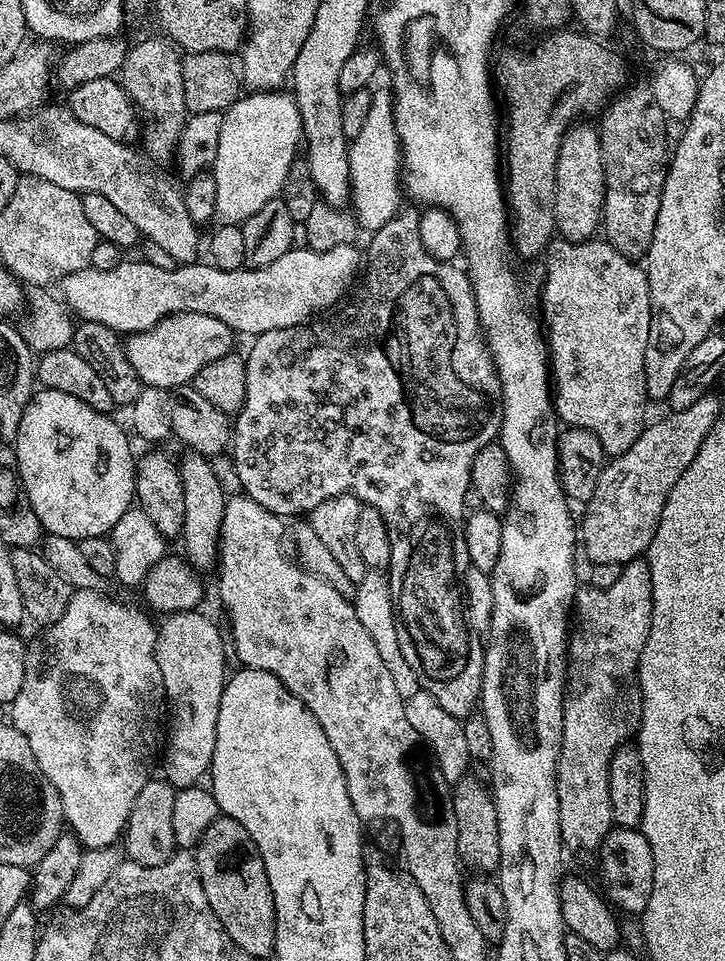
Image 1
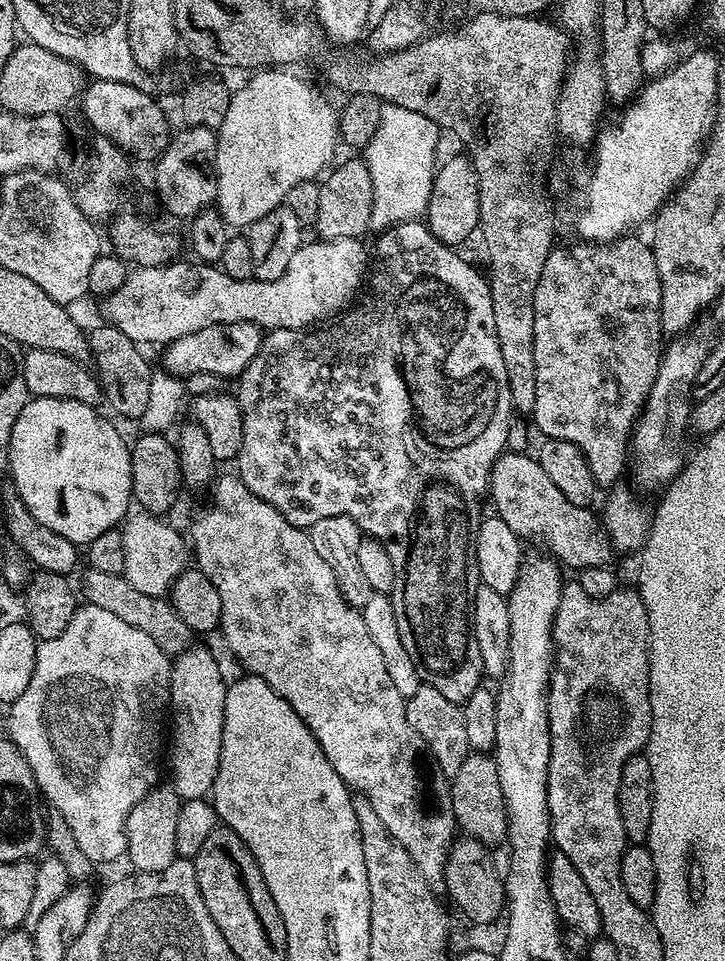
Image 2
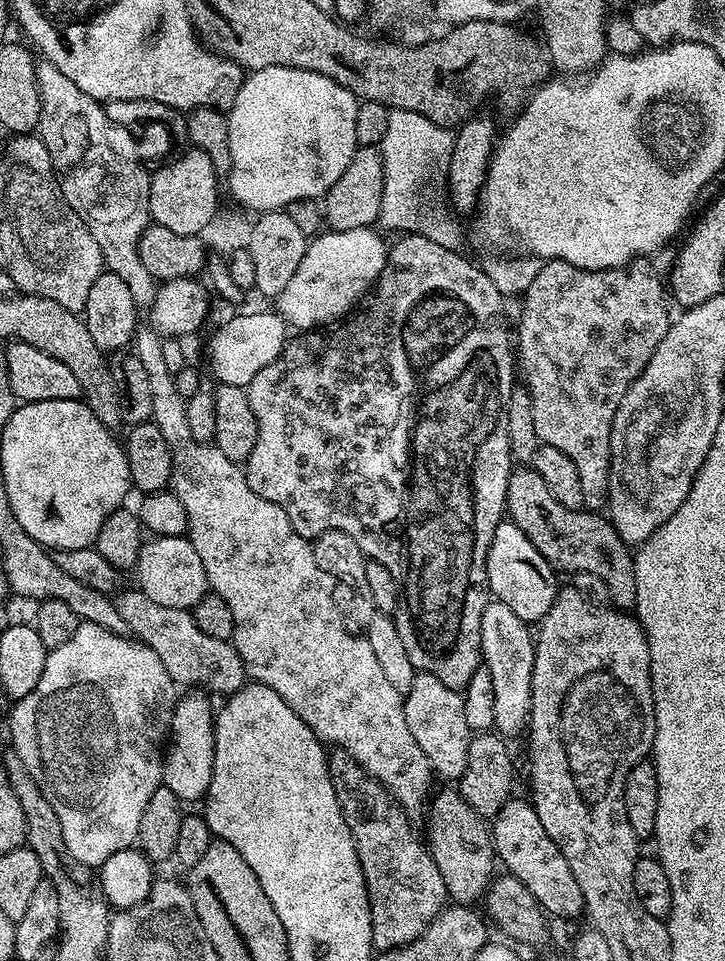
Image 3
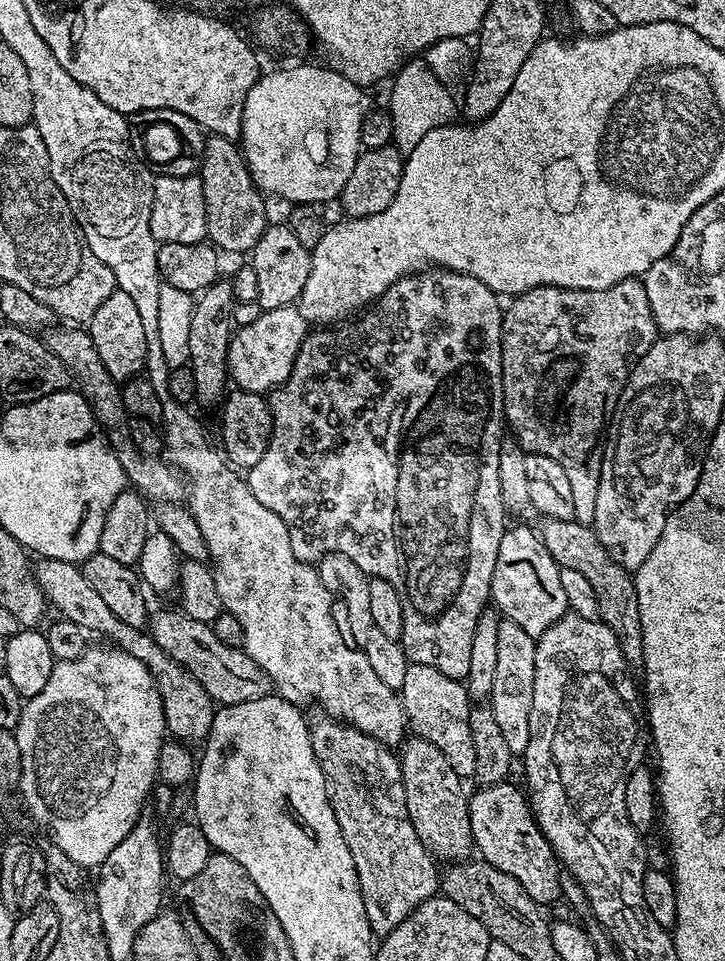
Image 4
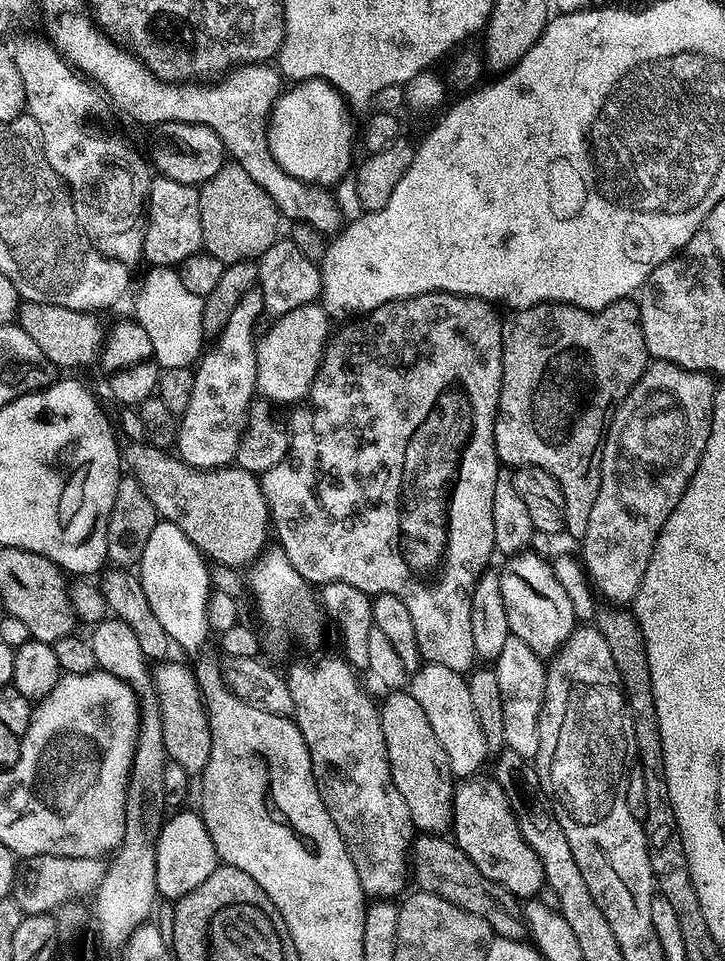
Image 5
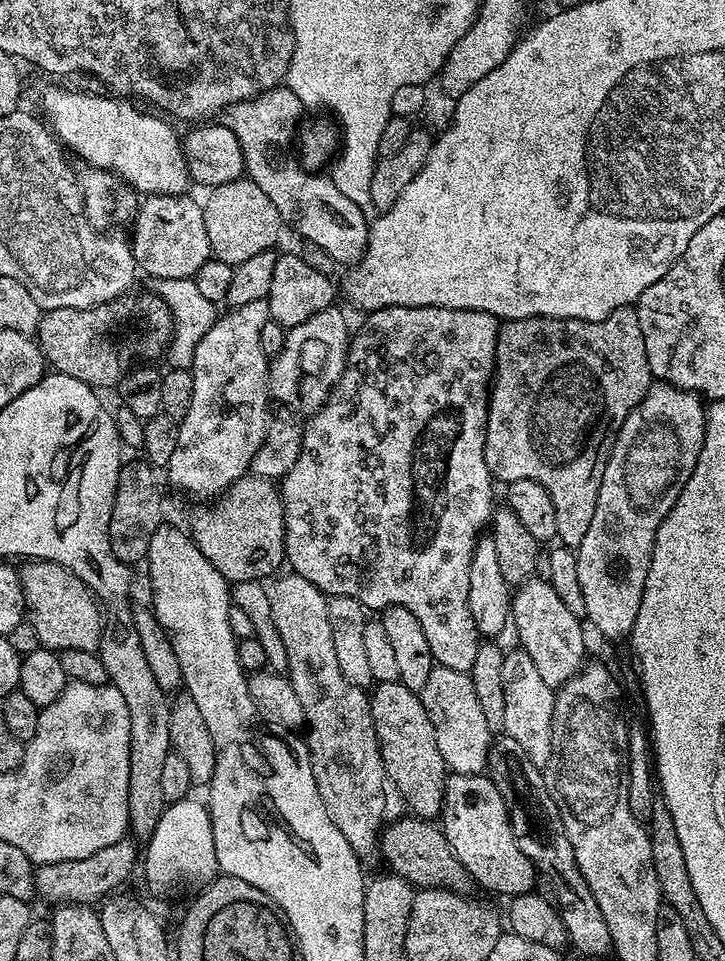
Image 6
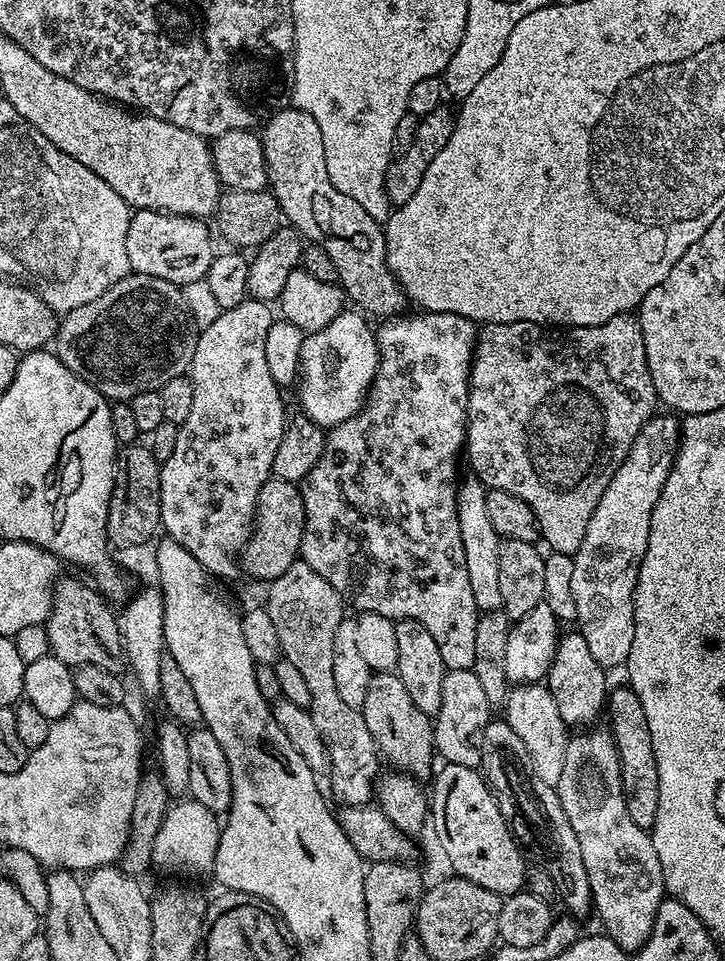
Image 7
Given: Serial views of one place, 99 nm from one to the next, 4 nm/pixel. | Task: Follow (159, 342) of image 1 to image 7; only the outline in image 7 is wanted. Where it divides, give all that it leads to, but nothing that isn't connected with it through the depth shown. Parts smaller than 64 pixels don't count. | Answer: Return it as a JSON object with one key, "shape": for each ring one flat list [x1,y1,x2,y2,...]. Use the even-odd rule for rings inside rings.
{"shape":[[342,311,330,326,307,333,302,342,298,373,299,407,304,415,325,430,358,415,368,399,372,379,376,377,380,361,376,333,373,325,368,325,363,319,367,320,359,311]]}

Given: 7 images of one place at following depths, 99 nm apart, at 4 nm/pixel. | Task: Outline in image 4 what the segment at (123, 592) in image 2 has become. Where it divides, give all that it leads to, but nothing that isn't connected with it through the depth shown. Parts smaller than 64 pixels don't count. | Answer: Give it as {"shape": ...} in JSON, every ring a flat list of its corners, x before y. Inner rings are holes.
{"shape":[[182,610,176,612,156,612,150,616,150,635,174,662,178,662,196,678,206,690,206,694,217,705,254,702,258,698,273,695,274,689,269,676,244,650,230,647,221,642,213,627,190,618]]}

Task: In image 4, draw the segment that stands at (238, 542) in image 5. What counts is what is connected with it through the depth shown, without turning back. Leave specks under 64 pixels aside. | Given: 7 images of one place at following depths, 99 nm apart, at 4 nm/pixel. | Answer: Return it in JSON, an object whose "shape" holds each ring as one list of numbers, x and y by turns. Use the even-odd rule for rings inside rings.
{"shape":[[53,326,43,333,42,339,44,345,54,354,54,358,58,358,62,366,66,366,75,387,90,406,98,426,104,431,109,446,114,450,114,458,118,458,118,466,122,466,125,481,141,496,157,505,181,503,186,496,186,481,183,472,157,456,144,456,142,450,138,450,130,434,128,425,130,417,122,402,121,385,106,370,98,354,98,346,94,346,91,334,80,326]]}

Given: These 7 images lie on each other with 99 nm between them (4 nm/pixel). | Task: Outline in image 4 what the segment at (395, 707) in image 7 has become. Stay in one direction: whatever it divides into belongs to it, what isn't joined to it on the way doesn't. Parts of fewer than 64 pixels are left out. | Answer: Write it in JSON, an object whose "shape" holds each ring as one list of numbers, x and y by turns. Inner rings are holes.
{"shape":[[409,735,399,749,398,755,406,794,406,810,410,814,410,822,414,822,414,834,418,834,422,846,426,846,437,861,467,861,473,855,474,845,470,828,470,810,468,809,469,793,464,792,465,781,458,774,454,774,454,770,450,770,450,762,446,762,442,750,438,750,436,746,423,740,421,736]]}

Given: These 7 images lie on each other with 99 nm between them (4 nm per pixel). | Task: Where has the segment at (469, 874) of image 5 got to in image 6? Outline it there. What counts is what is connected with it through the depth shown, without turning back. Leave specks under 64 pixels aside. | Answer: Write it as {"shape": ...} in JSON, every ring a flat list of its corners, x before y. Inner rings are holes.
{"shape":[[408,814,396,820,381,831,378,852,381,857,384,855,385,862,392,867,389,869,407,880,413,889,445,888,451,892,468,894,474,888,472,877,462,866,462,862,458,862,454,850,450,850,443,827,437,826,431,819]]}

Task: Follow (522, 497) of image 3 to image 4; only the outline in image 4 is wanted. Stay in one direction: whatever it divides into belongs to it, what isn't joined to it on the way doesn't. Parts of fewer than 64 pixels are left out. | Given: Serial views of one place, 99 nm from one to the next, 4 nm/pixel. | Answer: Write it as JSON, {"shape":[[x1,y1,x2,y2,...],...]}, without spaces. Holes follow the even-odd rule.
{"shape":[[541,519,538,524,540,541,550,550,554,562,561,568,578,570,594,586,598,598,600,621,618,638,622,646,624,660,629,669,640,670,644,667,644,647,642,646,642,614,638,614,638,590,633,573,620,564,615,564,602,542,598,542,596,529,587,524,577,524,575,519,549,520]]}

